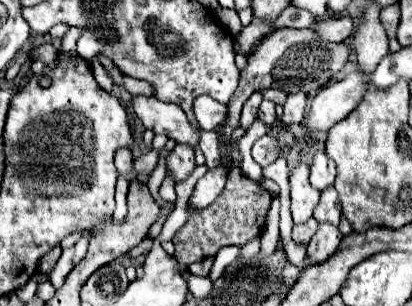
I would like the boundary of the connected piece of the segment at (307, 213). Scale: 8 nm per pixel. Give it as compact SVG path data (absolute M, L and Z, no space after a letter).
M299 163L291 171L291 213L293 213L293 223L305 223L311 219L315 205L319 203L319 193L311 189L309 183L309 165Z

